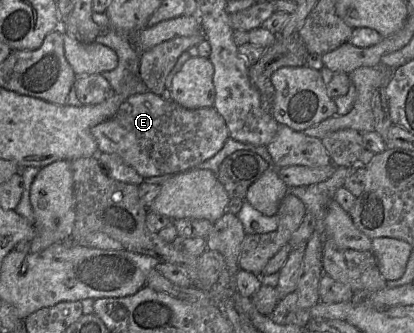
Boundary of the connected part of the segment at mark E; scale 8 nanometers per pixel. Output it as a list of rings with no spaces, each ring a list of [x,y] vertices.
[[[150,91],[134,94],[111,119],[91,129],[100,153],[120,156],[143,178],[173,175],[212,158],[230,137],[222,115],[212,106],[187,109]]]

